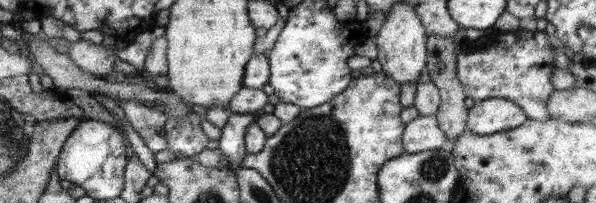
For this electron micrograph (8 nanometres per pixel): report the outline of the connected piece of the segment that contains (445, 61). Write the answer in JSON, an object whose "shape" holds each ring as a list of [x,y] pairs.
{"shape":[[[437,36],[427,37],[428,45],[428,75],[441,92],[441,107],[437,115],[438,126],[442,127],[442,131],[446,133],[446,139],[449,144],[454,143],[454,139],[458,139],[467,129],[467,120],[469,117],[469,109],[466,107],[464,99],[466,99],[465,91],[462,83],[457,75],[457,50],[455,49],[456,40],[452,38],[440,38]]]}

